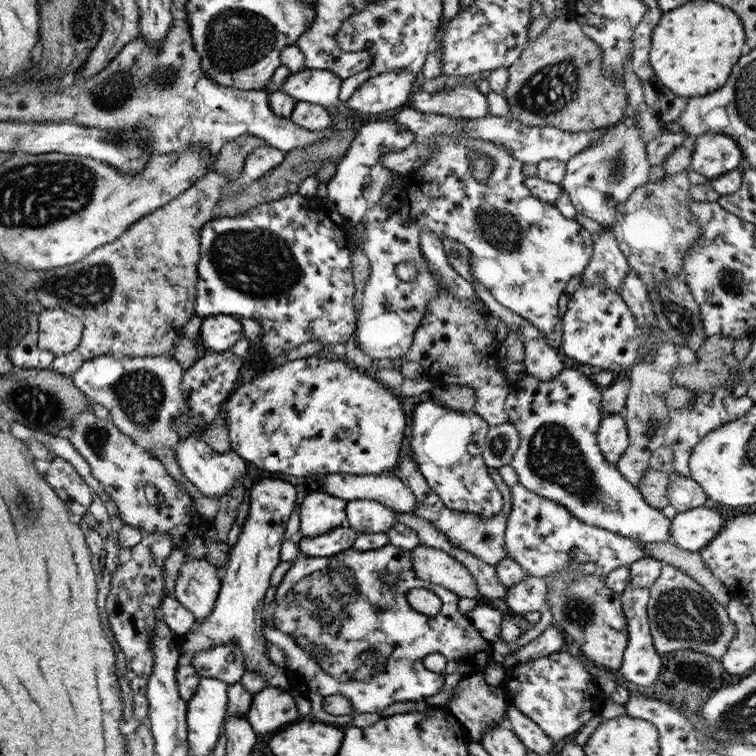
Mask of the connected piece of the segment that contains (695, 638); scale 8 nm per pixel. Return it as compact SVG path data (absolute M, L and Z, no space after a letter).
M661 564L660 575L649 587L646 610L649 634L658 655L689 649L719 660L735 634L734 624L729 620L725 608L717 604L692 576L669 564Z

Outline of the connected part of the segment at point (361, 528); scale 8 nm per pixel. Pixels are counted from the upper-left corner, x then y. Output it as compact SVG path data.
M347 500L344 509L346 523L359 533L383 534L398 523L395 511L375 500Z

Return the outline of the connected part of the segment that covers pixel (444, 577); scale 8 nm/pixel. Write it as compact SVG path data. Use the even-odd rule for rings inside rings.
M419 544L409 552L413 573L420 581L447 588L458 598L480 599L473 575L445 551Z

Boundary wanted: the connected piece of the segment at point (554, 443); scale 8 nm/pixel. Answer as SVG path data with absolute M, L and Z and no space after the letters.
M561 368L561 372L549 382L543 382L526 373L523 378L512 381L503 410L507 414L508 422L517 430L519 444L509 466L517 475L521 486L541 498L561 504L582 523L645 543L670 542L671 521L660 510L651 508L635 486L629 484L613 464L605 462L596 441L596 433L602 420L600 404L601 389L574 368Z

